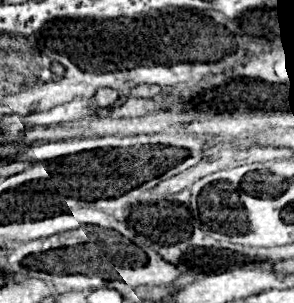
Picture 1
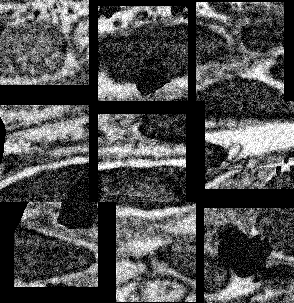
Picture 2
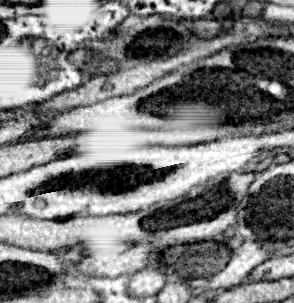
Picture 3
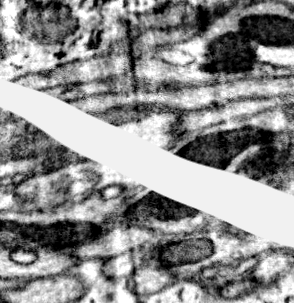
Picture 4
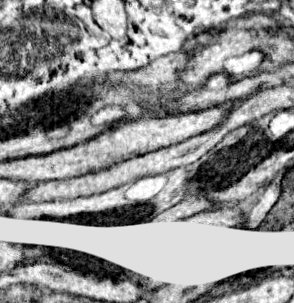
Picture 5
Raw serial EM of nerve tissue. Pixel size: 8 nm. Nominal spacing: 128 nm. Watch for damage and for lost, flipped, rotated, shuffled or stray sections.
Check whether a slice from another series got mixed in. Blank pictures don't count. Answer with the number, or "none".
none

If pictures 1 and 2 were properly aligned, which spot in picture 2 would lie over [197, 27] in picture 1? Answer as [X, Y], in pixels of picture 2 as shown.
[212, 42]

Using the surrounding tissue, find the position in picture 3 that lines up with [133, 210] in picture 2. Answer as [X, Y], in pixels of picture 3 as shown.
[98, 208]

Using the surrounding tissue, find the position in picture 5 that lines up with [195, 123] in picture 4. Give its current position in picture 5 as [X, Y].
[202, 145]

